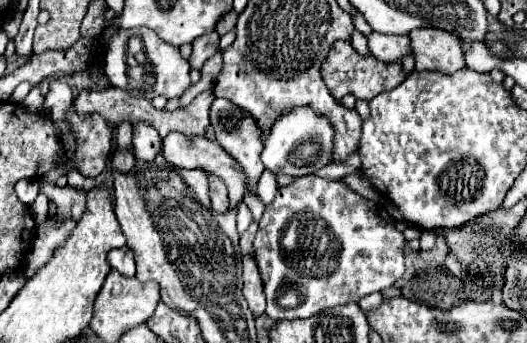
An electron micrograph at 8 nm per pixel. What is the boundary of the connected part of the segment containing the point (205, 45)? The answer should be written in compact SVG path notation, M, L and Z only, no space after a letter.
M217 32L205 34L205 38L197 38L193 42L193 52L189 56L191 68L201 70L201 66L205 64L205 60L209 60L215 52L219 52L219 34Z

